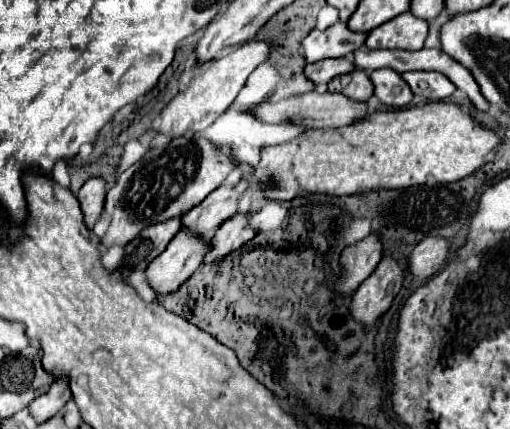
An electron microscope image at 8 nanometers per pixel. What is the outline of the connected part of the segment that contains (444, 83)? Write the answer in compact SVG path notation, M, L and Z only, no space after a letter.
M405 72L401 76L413 94L419 94L431 102L445 100L455 92L455 84L441 72Z

